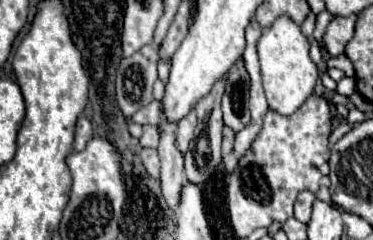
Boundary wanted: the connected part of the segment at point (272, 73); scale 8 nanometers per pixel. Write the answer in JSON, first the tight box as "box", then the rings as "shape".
{"box":[257,16,319,114],"shape":[[[279,16],[269,28],[263,30],[263,38],[257,50],[261,62],[263,88],[271,110],[277,110],[279,114],[293,114],[313,94],[319,70],[309,56],[309,48],[309,38],[301,32],[301,26],[295,24],[289,16]]]}

